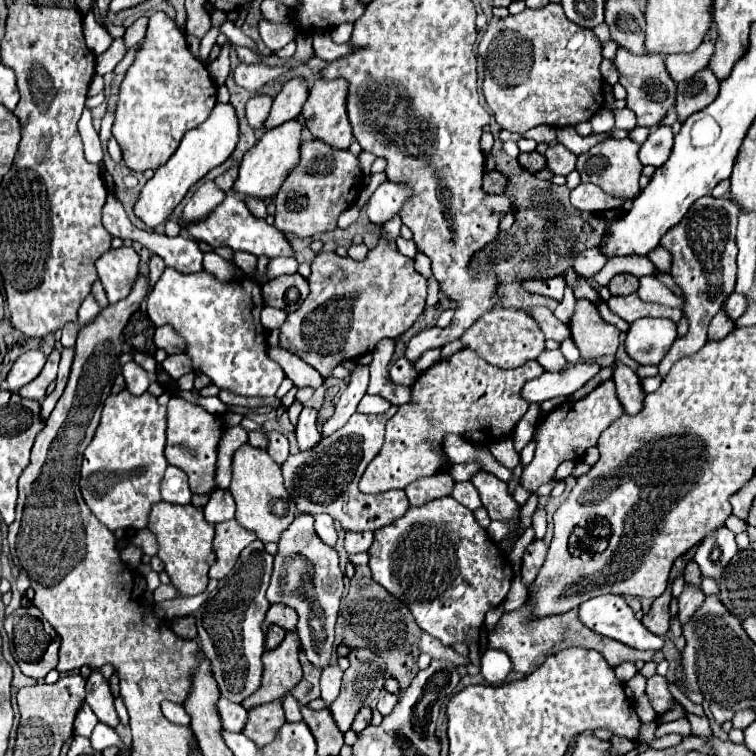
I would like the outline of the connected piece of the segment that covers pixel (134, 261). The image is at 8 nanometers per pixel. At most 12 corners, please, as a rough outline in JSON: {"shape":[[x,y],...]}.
{"shape":[[111,248],[95,268],[109,304],[133,288],[139,254]]}

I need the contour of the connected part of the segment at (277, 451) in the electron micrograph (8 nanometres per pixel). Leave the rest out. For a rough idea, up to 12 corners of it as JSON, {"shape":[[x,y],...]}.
{"shape":[[271,432],[267,452],[281,466],[289,456],[287,438]]}

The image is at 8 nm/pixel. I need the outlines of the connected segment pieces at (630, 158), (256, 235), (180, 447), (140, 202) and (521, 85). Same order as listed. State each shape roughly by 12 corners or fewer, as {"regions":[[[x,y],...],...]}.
{"regions":[[[605,138],[577,156],[581,182],[633,200],[643,164],[633,140]],[[227,194],[205,220],[193,240],[255,256],[293,256],[283,232]],[[181,396],[167,404],[165,458],[193,494],[215,486],[223,416]],[[229,104],[189,130],[141,188],[135,216],[163,224],[239,140]],[[561,4],[493,18],[483,96],[503,130],[587,122],[601,42]]]}

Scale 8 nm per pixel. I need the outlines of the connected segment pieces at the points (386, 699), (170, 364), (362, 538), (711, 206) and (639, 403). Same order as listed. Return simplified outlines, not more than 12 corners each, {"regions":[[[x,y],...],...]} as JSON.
{"regions":[[[385,694],[377,702],[383,716],[393,712],[397,704],[395,694]],[[186,353],[170,355],[161,365],[174,380],[192,371]],[[347,532],[347,554],[367,552],[373,532]],[[703,196],[661,244],[689,332],[659,362],[699,352],[737,276],[737,208]],[[615,360],[613,382],[627,414],[645,398],[639,376]]]}

